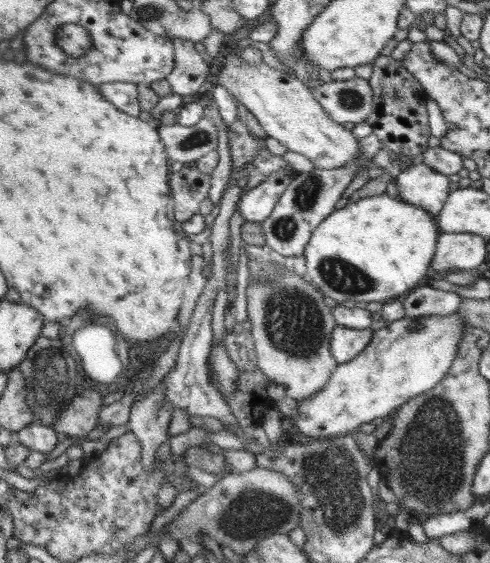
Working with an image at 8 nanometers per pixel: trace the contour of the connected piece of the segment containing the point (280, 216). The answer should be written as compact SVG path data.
M375 133L359 139L361 155L355 163L337 167L337 169L312 169L309 172L297 173L289 187L279 197L273 212L266 221L262 222L262 231L266 244L277 251L279 255L299 257L304 254L305 246L311 239L313 230L323 222L334 210L342 193L349 187L355 177L355 170L363 164L372 161L373 157L382 149L383 143Z

